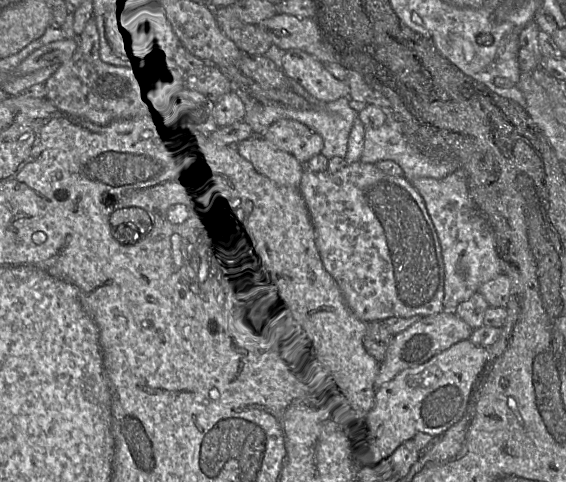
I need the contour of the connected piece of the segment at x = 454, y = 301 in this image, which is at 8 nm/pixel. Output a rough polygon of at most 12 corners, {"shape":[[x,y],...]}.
{"shape":[[466,174],[411,184],[444,263],[452,311],[502,274],[495,235]]}

